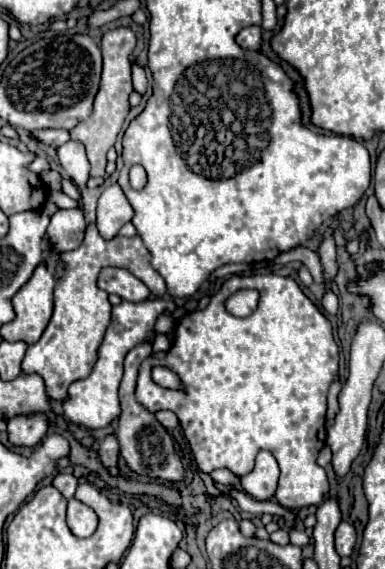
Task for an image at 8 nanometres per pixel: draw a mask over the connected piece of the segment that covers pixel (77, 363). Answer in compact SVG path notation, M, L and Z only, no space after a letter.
M96 225L86 227L86 237L82 245L74 251L62 253L62 259L66 261L68 269L62 273L62 277L56 281L54 289L54 315L42 333L40 341L30 345L24 359L22 359L22 375L40 375L46 383L46 395L54 401L68 399L68 385L72 381L84 379L90 375L92 365L96 361L96 349L106 333L106 327L110 323L110 303L108 293L98 289L96 279L102 267L116 265L122 269L128 269L130 273L138 273L138 279L154 293L164 295L166 285L158 271L152 269L150 261L152 255L144 247L144 241L140 237L114 237L112 241L104 241L96 229Z

